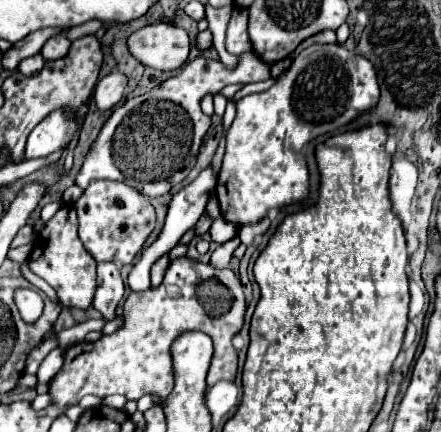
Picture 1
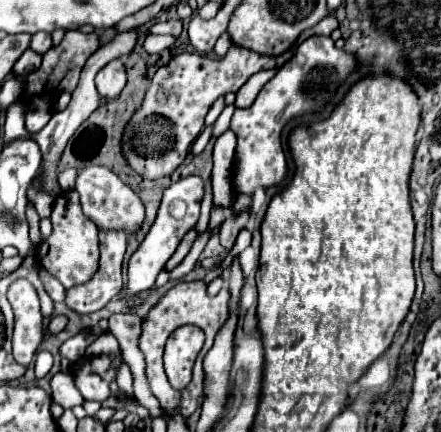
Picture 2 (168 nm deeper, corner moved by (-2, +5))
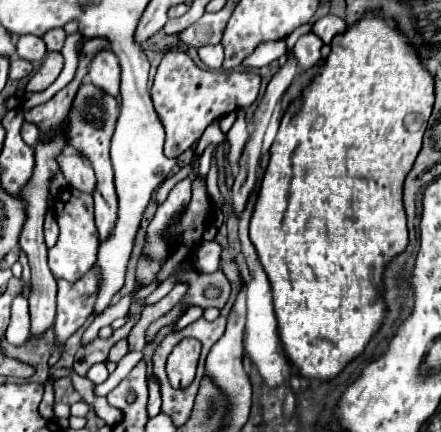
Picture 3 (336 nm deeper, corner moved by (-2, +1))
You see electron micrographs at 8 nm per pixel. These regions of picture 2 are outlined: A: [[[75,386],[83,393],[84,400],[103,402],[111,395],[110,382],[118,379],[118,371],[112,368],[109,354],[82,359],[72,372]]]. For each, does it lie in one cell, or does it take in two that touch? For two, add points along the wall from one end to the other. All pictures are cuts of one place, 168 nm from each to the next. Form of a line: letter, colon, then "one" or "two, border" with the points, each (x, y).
A: one

